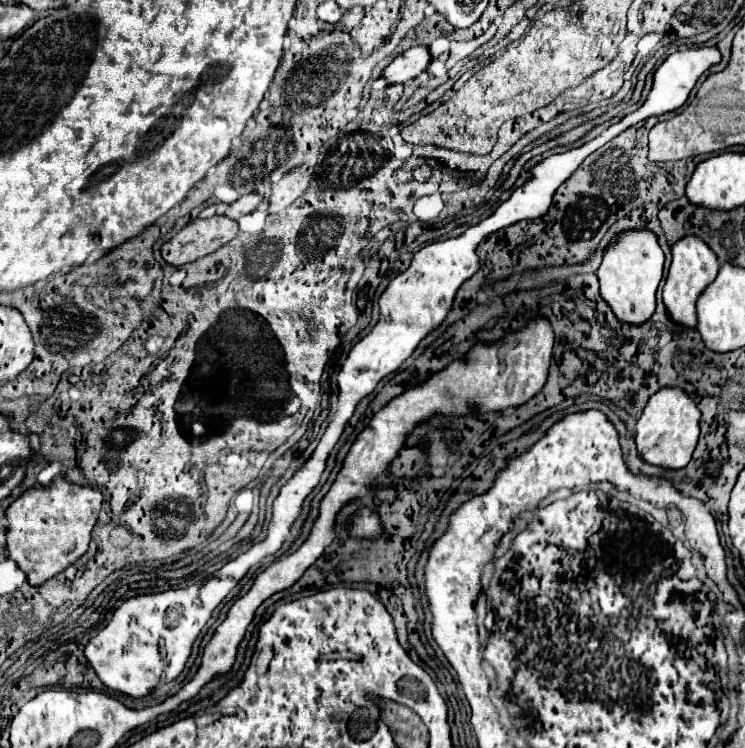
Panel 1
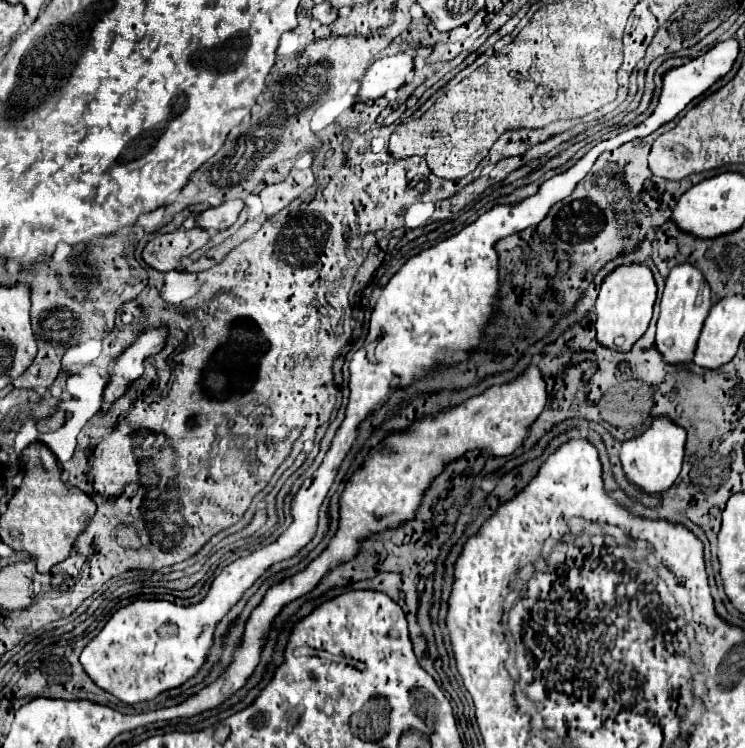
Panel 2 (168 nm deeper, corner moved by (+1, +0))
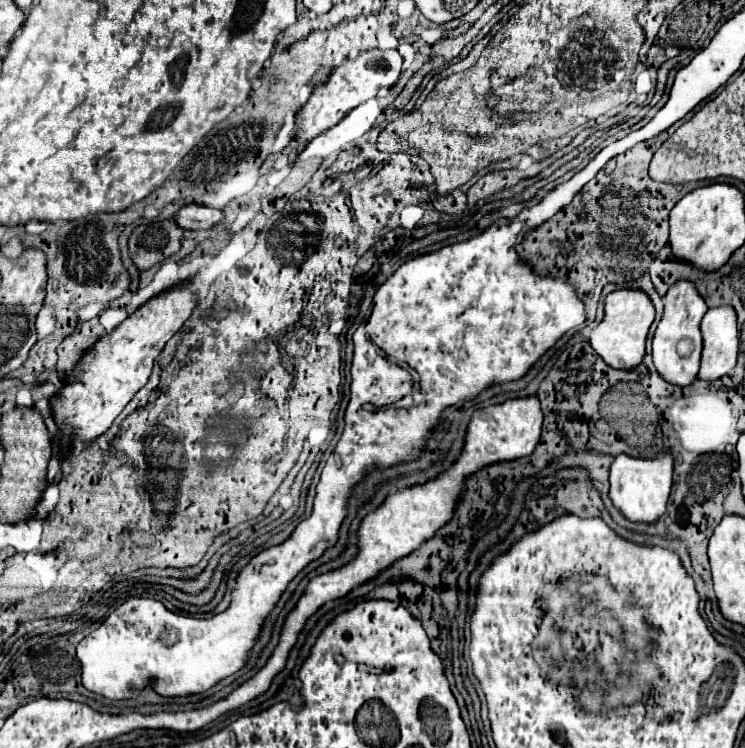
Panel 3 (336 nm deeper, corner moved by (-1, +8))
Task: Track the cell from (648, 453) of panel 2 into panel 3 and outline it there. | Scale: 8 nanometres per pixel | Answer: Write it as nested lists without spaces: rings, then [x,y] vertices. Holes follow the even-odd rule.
[[[660,450],[654,458],[636,458],[626,452],[618,454],[610,468],[610,498],[618,510],[632,522],[654,522],[664,510],[672,488],[674,456],[670,450]]]

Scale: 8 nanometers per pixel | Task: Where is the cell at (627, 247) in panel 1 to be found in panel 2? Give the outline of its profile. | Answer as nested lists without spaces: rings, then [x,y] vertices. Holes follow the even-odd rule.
[[[628,264],[616,268],[600,286],[596,300],[596,342],[616,352],[628,352],[648,330],[656,300],[656,282],[644,264]]]

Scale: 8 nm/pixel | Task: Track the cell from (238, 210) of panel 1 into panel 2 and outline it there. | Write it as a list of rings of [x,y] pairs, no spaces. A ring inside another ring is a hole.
[[[226,200],[216,208],[208,208],[200,212],[196,218],[196,226],[202,230],[210,230],[210,232],[226,230],[236,222],[242,206],[244,206],[242,200]]]

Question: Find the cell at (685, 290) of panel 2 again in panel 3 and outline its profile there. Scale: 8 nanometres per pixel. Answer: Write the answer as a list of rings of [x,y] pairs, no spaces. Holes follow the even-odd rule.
[[[680,280],[678,284],[670,286],[670,292],[664,296],[664,314],[662,320],[656,326],[654,338],[652,338],[652,356],[654,356],[654,366],[660,372],[660,376],[672,384],[678,386],[688,386],[696,380],[698,376],[698,366],[700,366],[700,350],[702,350],[702,336],[700,336],[700,320],[706,314],[706,302],[700,296],[700,292],[690,284],[690,280]],[[682,338],[690,338],[694,342],[694,350],[690,356],[680,356],[678,354],[678,342]]]

